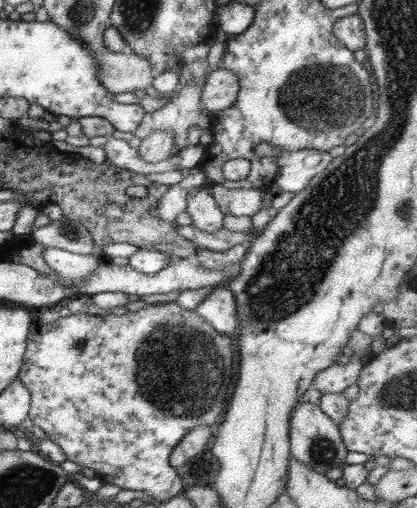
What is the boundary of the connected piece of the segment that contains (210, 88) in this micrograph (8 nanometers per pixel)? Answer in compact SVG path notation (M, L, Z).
M226 68L210 71L205 76L201 92L201 103L206 110L218 112L236 104L240 90L238 76Z

